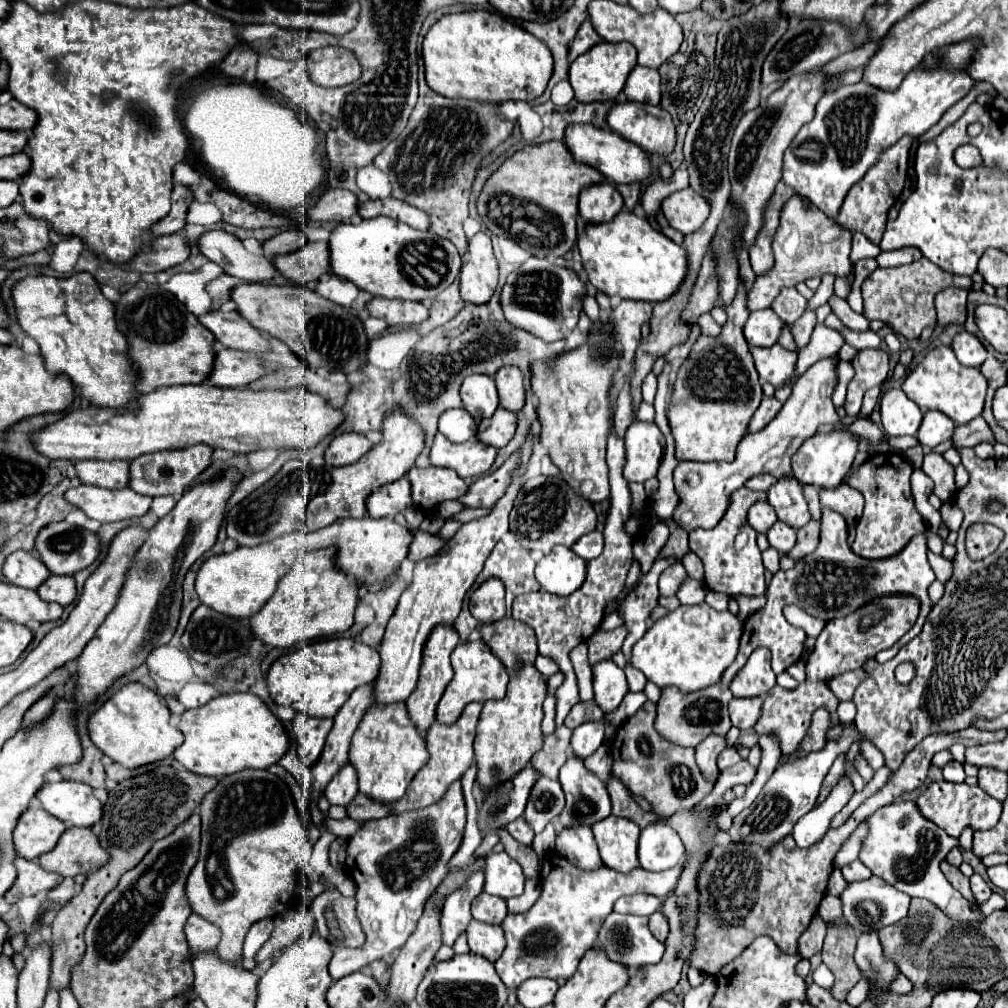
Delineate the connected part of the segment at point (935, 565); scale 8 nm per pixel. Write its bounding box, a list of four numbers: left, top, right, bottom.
[928,550,953,584]

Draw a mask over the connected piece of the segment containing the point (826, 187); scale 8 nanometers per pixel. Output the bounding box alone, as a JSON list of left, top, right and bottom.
[782,40,976,218]

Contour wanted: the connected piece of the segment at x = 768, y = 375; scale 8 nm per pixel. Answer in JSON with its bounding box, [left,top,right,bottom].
[750,344,798,388]

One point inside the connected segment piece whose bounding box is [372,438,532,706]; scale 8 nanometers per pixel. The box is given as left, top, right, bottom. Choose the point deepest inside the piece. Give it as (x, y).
(440, 583)

